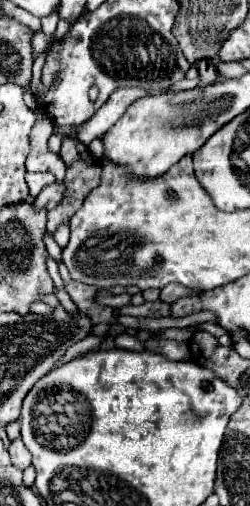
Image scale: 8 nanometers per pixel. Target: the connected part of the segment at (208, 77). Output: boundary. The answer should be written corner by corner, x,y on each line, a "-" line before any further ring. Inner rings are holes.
198,62
198,72
200,72
200,80
202,80
202,84
212,84
212,82
216,82
218,80
218,76
216,76
216,68
214,68
214,64
212,62

